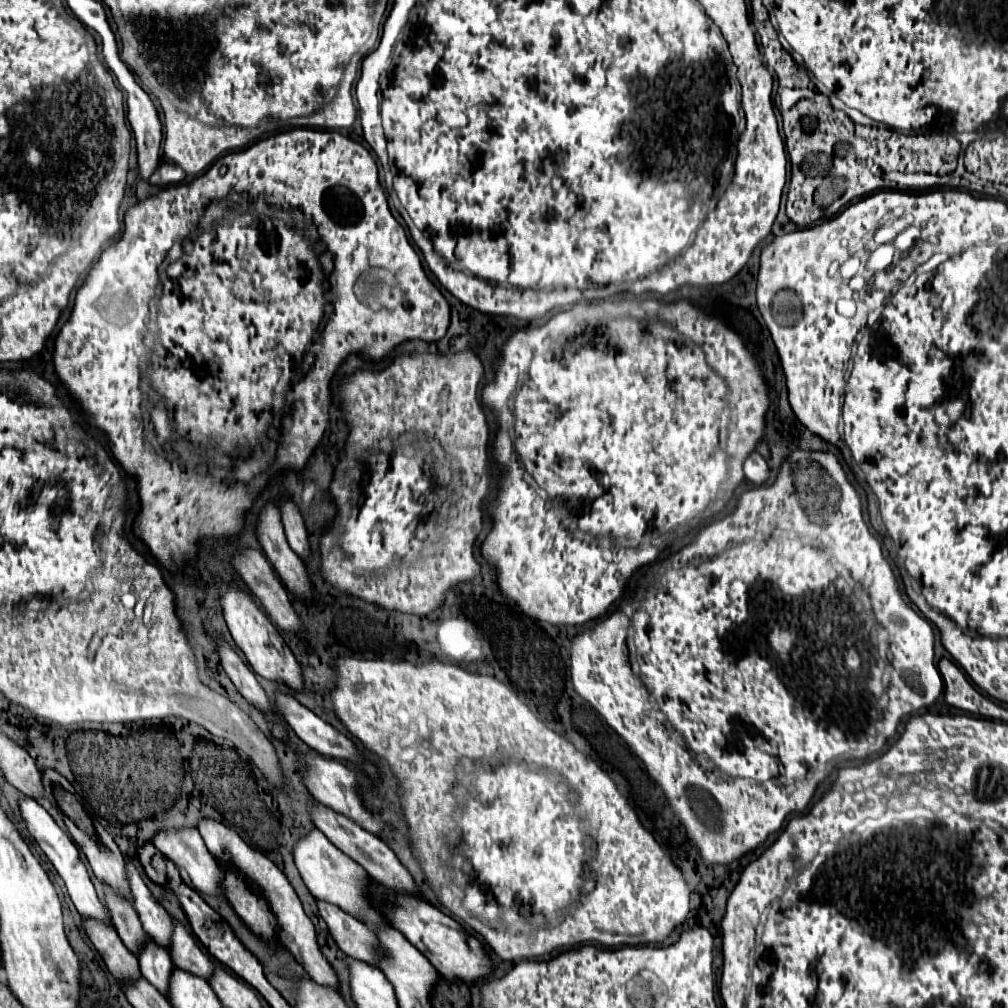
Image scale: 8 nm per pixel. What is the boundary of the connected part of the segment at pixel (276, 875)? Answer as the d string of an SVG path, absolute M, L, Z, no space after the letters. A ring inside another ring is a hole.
M198 819L198 831L204 839L204 843L208 845L208 851L222 863L226 863L228 867L236 867L240 869L240 873L252 881L256 881L262 889L264 889L264 895L268 899L268 903L272 905L272 911L276 913L276 919L278 919L278 939L282 941L282 945L294 955L294 959L308 971L308 975L312 977L312 981L316 981L318 985L324 985L324 987L332 987L334 991L340 989L340 983L338 983L338 975L334 973L332 965L328 963L328 959L322 955L320 947L318 947L318 941L316 941L316 929L314 929L314 923L310 921L310 917L304 913L302 909L302 903L298 899L298 895L294 893L292 885L288 883L286 875L260 851L252 849L234 829L226 827L224 823L216 821L216 819Z

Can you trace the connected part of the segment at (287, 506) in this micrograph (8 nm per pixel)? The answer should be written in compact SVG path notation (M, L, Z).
M284 503L280 511L282 511L282 523L286 529L286 537L288 537L290 547L306 561L310 557L312 549L310 549L306 525L304 525L304 519L302 519L298 507L294 503Z

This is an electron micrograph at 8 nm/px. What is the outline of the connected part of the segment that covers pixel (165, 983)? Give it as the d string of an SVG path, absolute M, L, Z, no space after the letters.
M150 937L146 939L146 945L138 957L142 977L146 977L164 997L168 997L170 987L170 973L174 969L166 949L158 947Z

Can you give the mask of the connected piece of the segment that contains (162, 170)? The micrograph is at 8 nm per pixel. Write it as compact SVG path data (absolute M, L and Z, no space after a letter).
M160 163L154 169L154 173L150 177L150 183L166 187L166 185L174 185L174 183L184 181L184 177L186 177L186 173L178 165L174 165L174 163Z

